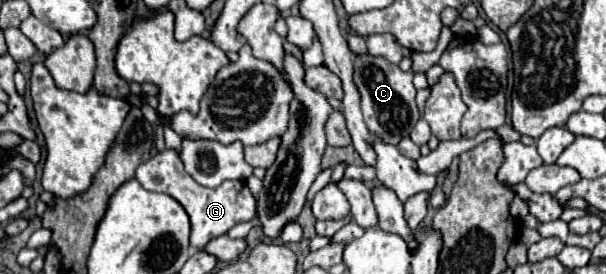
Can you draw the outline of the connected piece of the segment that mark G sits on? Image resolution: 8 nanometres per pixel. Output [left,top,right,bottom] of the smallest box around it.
[135,149,255,249]

